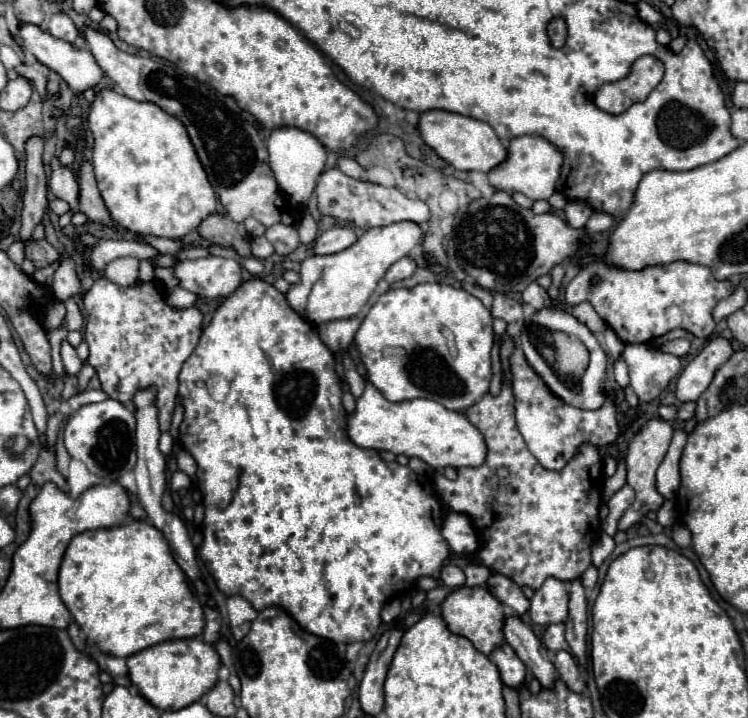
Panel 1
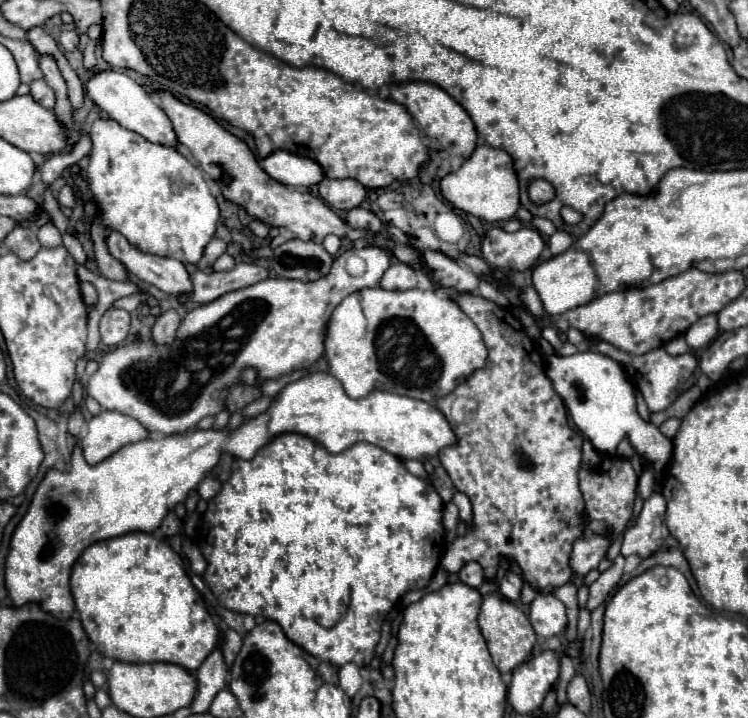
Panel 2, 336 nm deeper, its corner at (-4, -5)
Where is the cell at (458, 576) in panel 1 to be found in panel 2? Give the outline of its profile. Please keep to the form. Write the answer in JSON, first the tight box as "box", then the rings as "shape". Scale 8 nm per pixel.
{"box":[458,563,484,587],"shape":[[[466,563],[462,567],[462,571],[458,573],[460,581],[470,585],[470,587],[478,587],[482,581],[484,581],[484,573],[482,573],[482,567],[478,563]]]}

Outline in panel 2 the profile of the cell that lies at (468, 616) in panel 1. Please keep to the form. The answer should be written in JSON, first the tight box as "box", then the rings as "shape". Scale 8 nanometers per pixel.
{"box":[478,593,536,673],"shape":[[[496,593],[482,597],[478,625],[488,643],[488,651],[494,659],[494,665],[500,669],[500,673],[510,673],[512,669],[516,669],[532,653],[536,645],[536,633],[530,627],[530,619],[526,617],[526,613],[514,603],[498,597]]]}

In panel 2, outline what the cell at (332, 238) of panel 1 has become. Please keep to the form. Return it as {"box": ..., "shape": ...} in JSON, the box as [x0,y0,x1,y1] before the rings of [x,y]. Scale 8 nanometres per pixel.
{"box":[346,207,382,233],"shape":[[[356,207],[352,211],[348,211],[348,217],[346,217],[346,223],[354,229],[360,229],[360,231],[368,231],[368,233],[380,233],[382,229],[382,221],[368,209],[362,209],[362,207]]]}

